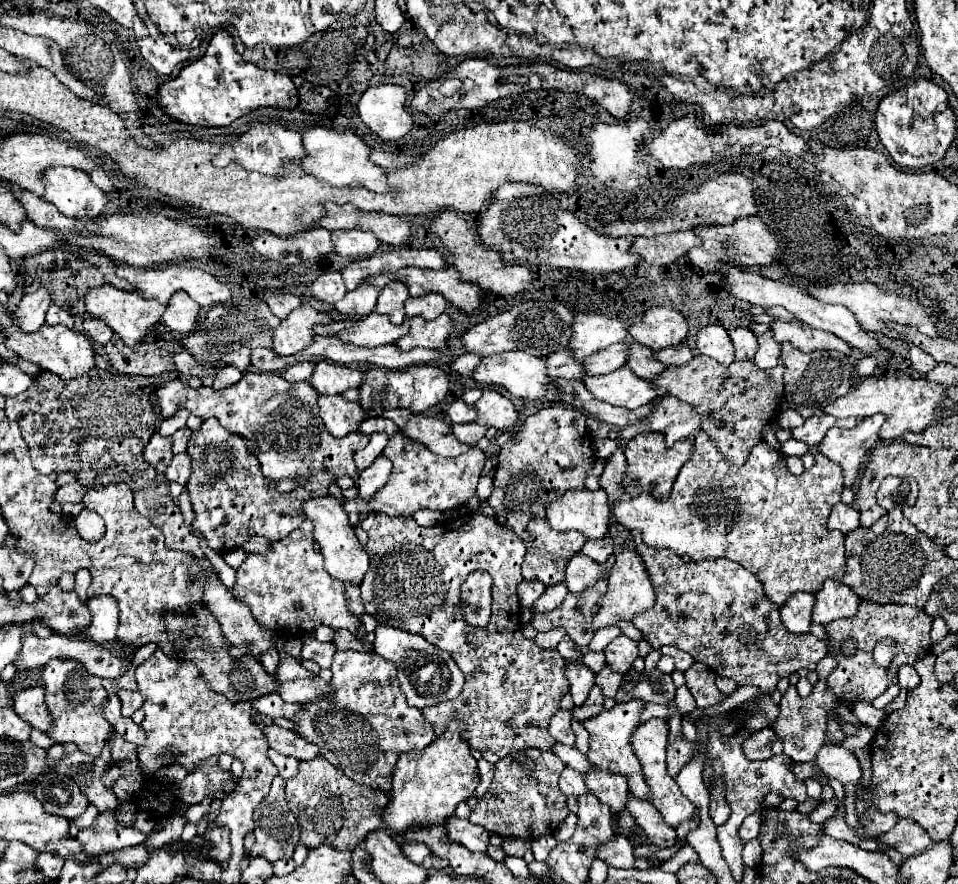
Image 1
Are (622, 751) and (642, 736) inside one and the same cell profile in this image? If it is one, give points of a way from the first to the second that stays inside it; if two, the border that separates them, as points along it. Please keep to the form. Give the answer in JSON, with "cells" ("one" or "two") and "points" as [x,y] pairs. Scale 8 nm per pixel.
{"cells":"two","points":[[641,723],[632,732],[629,741],[634,754],[642,765],[644,780],[646,780],[646,784],[650,787],[650,801]]}

